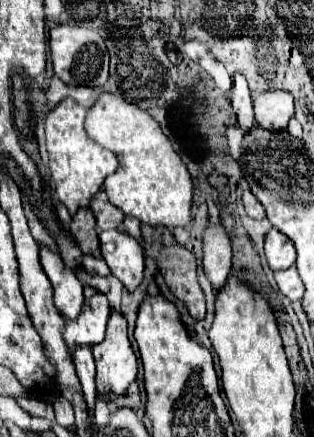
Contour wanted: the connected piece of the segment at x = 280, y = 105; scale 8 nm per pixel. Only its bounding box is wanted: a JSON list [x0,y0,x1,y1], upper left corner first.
[254,90,294,132]

